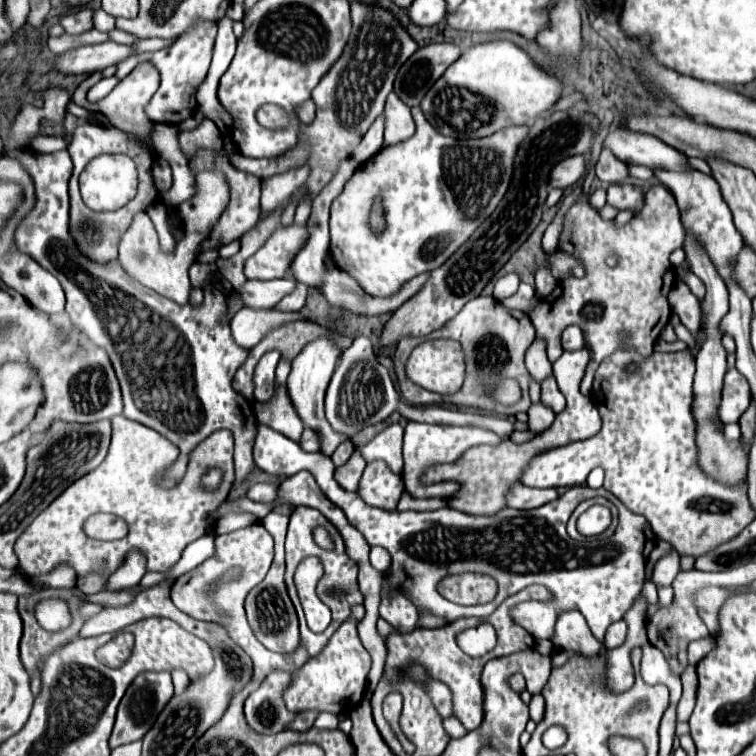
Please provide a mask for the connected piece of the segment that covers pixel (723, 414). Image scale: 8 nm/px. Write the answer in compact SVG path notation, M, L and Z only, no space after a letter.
M737 369L727 371L721 393L721 407L719 407L721 421L737 423L743 411L749 407L749 399L751 399L751 391L747 387L747 379L743 379L743 375L739 375Z

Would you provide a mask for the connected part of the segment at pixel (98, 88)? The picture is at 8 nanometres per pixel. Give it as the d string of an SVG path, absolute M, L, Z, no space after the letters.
M109 77L109 79L101 79L91 91L89 91L89 101L99 101L103 99L107 93L111 93L111 89L119 83L117 77Z

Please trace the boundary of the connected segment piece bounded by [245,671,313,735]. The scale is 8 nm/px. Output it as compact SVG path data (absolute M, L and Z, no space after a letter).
M273 671L261 683L257 691L249 695L249 705L245 705L247 723L257 733L279 733L281 729L297 729L303 731L313 725L313 711L307 715L291 715L283 703L283 691L291 683L291 673Z

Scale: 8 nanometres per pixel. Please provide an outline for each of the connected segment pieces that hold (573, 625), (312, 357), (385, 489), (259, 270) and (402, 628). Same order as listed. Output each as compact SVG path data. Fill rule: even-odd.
M567 611L559 617L553 645L563 651L579 651L583 657L595 657L603 649L603 643L591 637L591 631L579 611Z
M325 337L315 339L295 357L295 361L291 363L291 373L287 377L289 399L291 399L299 419L303 421L303 425L313 429L319 435L319 441L321 441L319 451L323 451L323 453L333 453L335 447L343 441L343 435L337 435L331 429L331 425L327 423L325 415L323 415L323 397L325 397L325 389L327 389L327 385L331 381L331 375L335 371L337 355L339 355L339 349L331 339L325 339Z
M373 461L365 467L357 491L372 507L395 510L399 501L399 475L383 467L383 461Z
M291 225L287 229L279 227L267 243L251 255L244 265L247 279L272 280L284 278L288 274L293 255L303 247L307 239L307 229Z
M389 595L381 599L379 615L389 621L397 633L409 633L417 627L417 609L403 595Z

